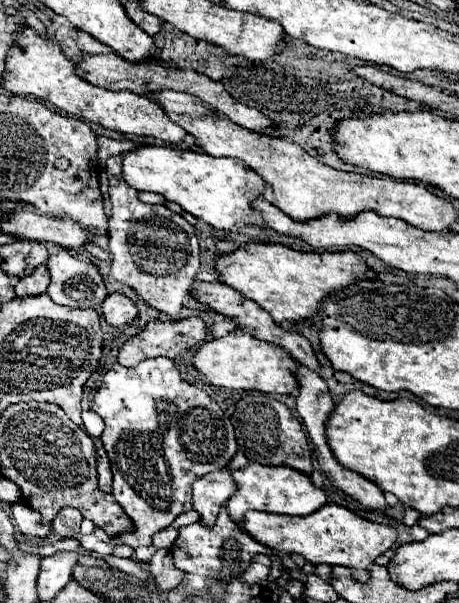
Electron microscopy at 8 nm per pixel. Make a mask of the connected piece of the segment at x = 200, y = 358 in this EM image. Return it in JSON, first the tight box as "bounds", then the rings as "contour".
{"bounds":[192,329,298,395],"contour":[[[234,329],[226,337],[204,343],[192,357],[192,367],[202,373],[214,387],[244,391],[250,389],[280,395],[290,395],[298,389],[298,381],[294,377],[294,369],[298,367],[296,361],[290,359],[284,349],[276,349],[276,345],[268,345],[266,341],[256,341],[242,329]]]}

